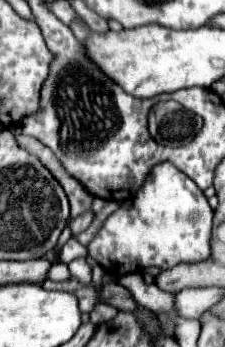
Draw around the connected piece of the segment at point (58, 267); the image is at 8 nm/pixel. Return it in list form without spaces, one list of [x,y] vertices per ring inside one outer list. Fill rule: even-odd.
[[[59,262],[59,264],[53,264],[53,266],[51,266],[51,270],[49,270],[49,280],[53,280],[53,282],[63,282],[63,280],[69,280],[69,278],[71,278],[71,274],[69,274],[67,264]]]

